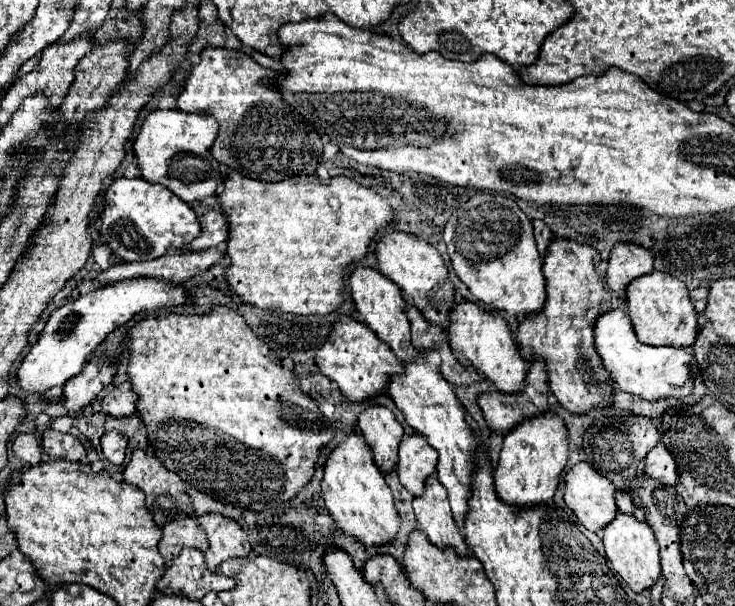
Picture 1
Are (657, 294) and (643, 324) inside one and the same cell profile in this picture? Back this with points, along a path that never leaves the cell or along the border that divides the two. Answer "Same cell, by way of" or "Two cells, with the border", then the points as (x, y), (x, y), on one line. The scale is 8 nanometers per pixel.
Same cell, by way of (648, 300)

